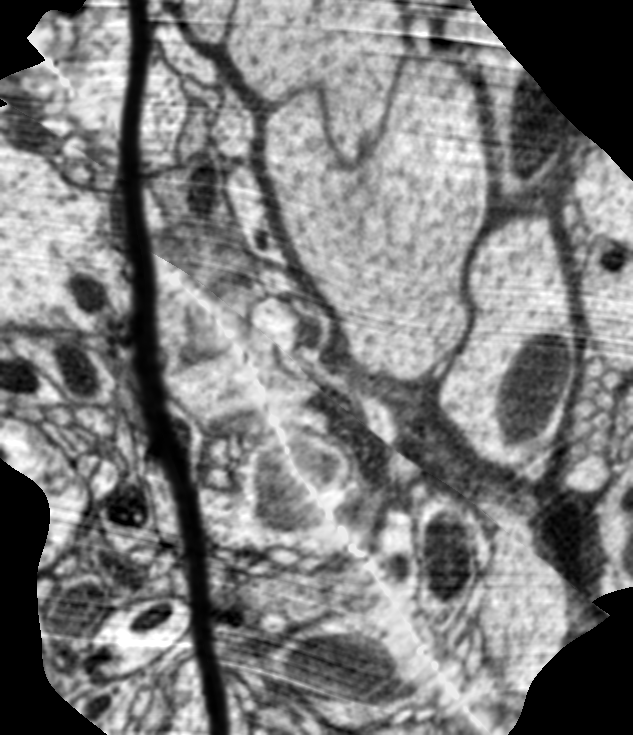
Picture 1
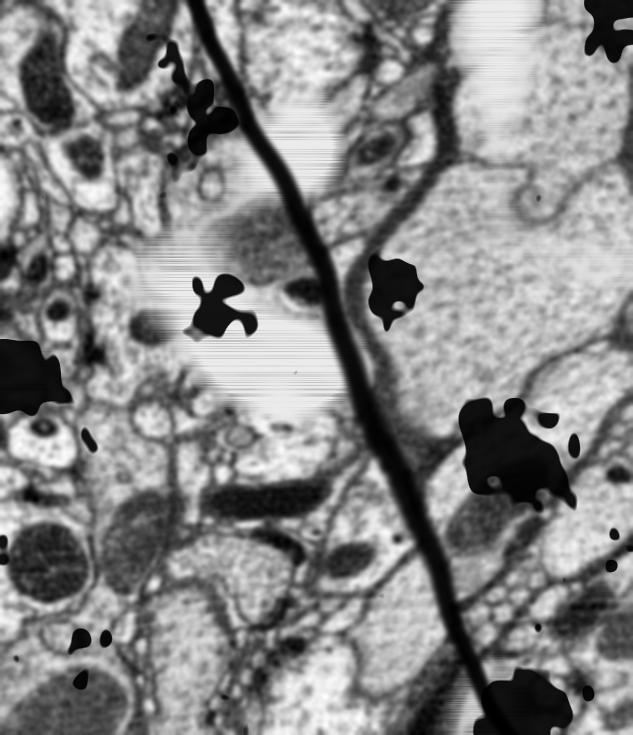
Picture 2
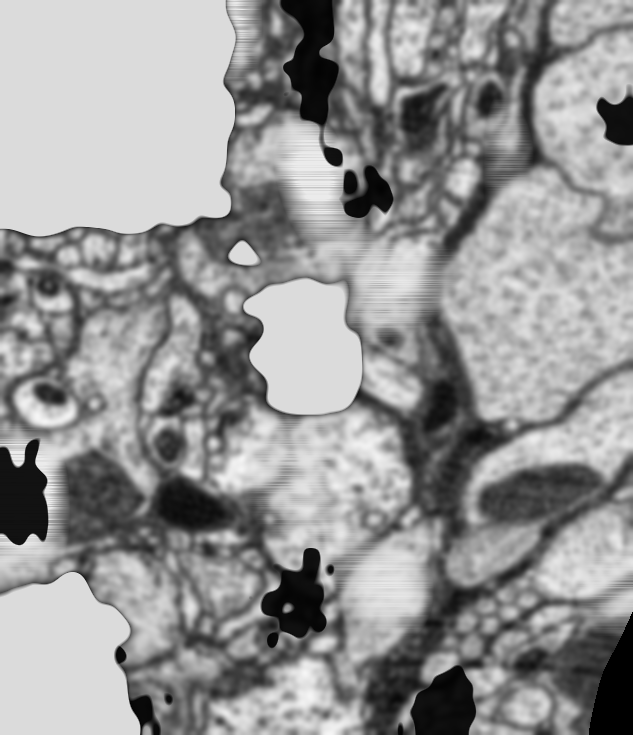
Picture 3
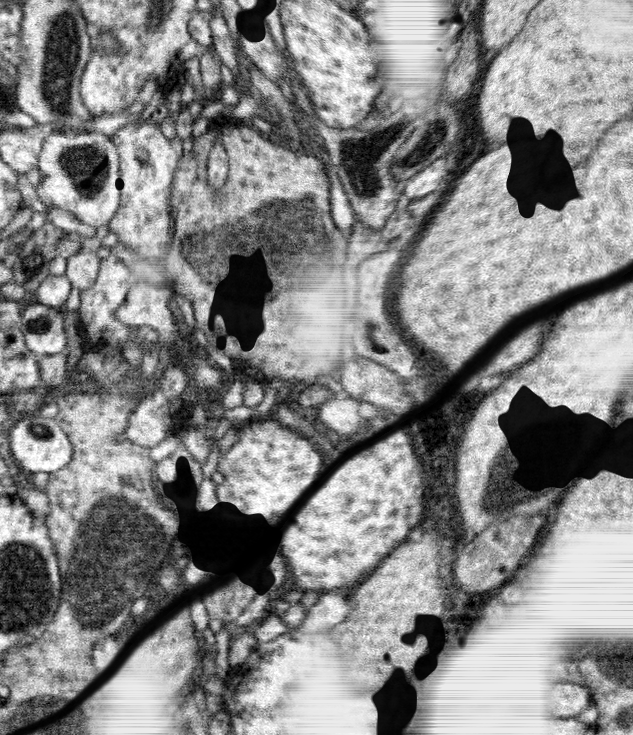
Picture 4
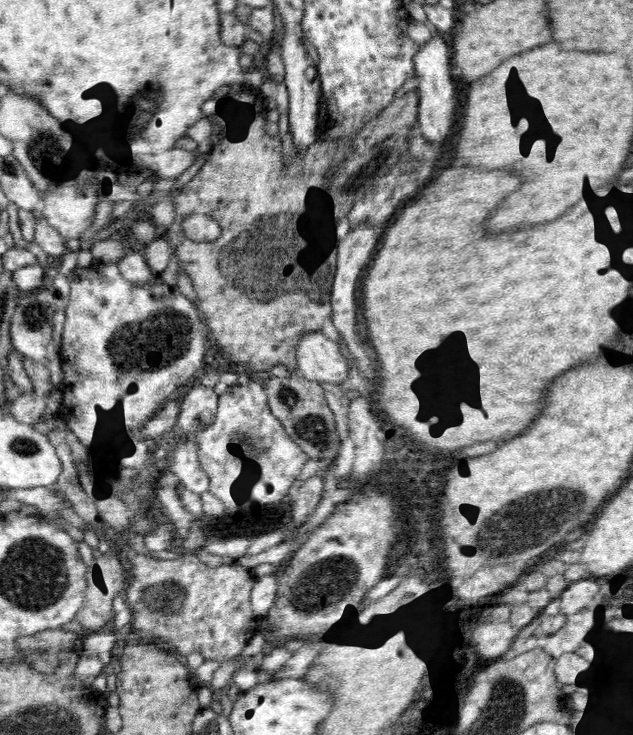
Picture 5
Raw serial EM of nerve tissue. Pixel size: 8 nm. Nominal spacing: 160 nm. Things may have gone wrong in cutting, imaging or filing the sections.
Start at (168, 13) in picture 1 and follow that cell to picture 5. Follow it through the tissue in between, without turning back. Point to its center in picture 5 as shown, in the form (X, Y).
(437, 102)

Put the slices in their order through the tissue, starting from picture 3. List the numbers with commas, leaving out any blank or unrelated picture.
3, 4, 2, 5, 1

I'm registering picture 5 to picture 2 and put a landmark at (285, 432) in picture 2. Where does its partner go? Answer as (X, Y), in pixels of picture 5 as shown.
(262, 451)

